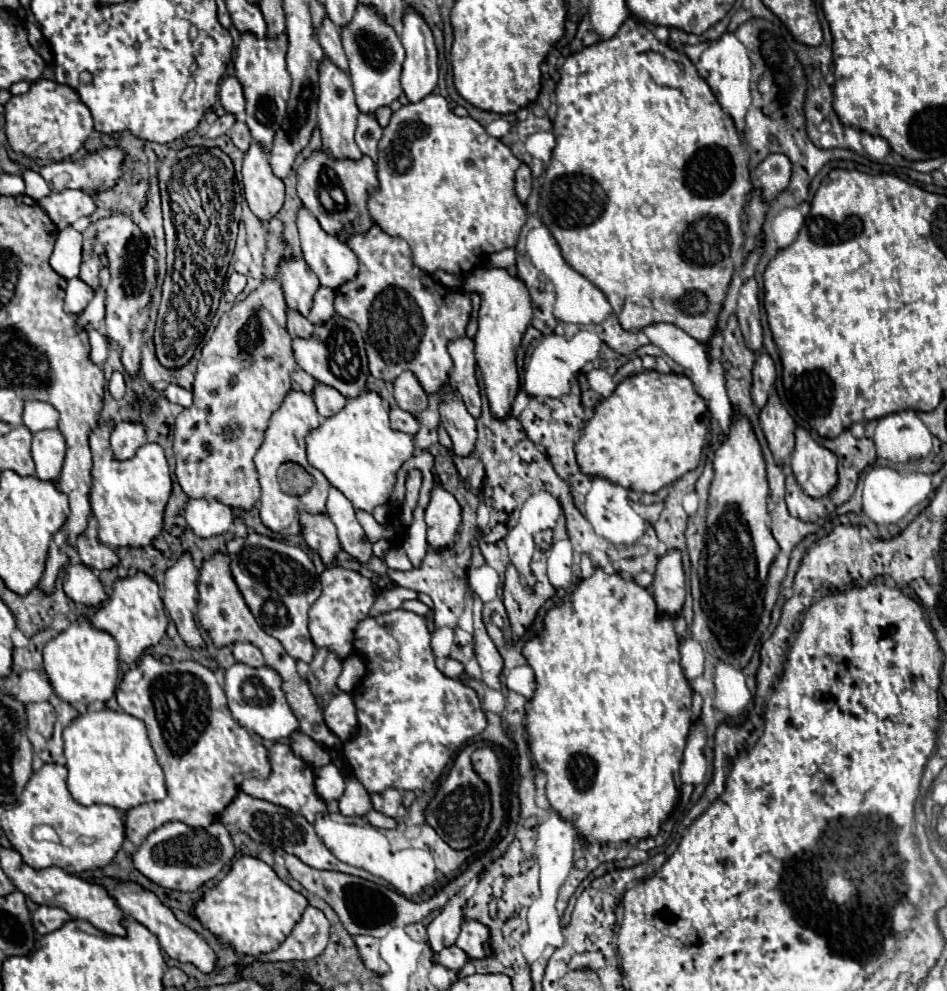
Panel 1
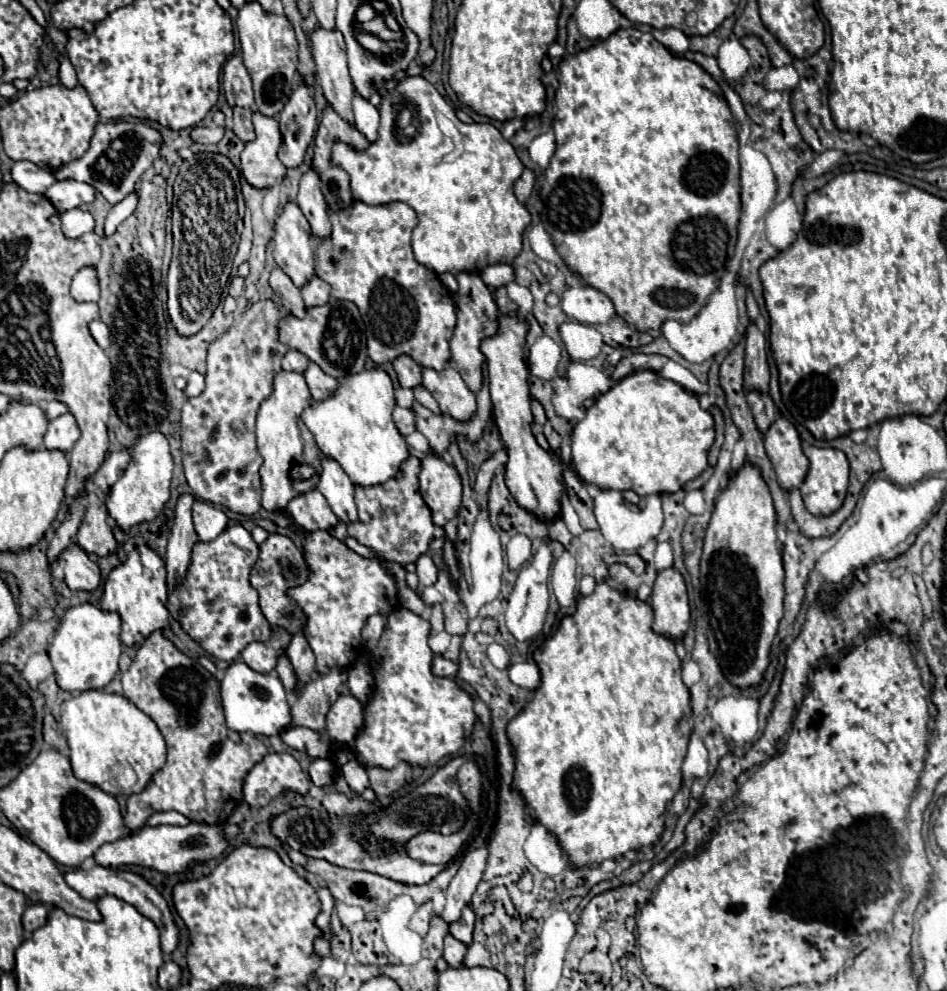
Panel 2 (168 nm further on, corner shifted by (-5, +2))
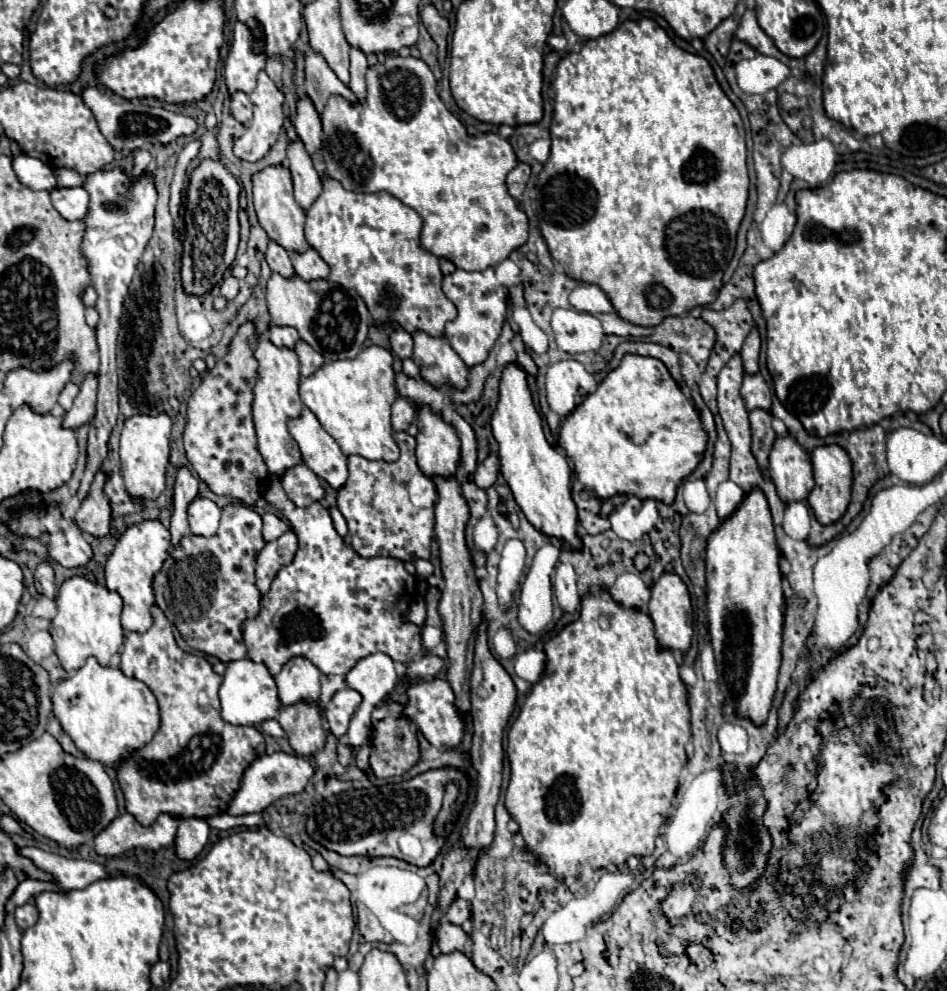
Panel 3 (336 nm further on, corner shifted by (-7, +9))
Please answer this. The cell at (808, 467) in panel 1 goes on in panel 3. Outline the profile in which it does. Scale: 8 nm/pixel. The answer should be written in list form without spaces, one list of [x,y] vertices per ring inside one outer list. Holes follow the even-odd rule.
[[[825,445],[825,447],[817,447],[811,451],[811,461],[813,461],[813,473],[815,473],[815,487],[809,493],[807,501],[817,517],[819,523],[829,525],[833,521],[837,521],[847,505],[849,505],[849,495],[851,495],[851,461],[849,455],[845,453],[845,449],[841,449],[839,445]]]

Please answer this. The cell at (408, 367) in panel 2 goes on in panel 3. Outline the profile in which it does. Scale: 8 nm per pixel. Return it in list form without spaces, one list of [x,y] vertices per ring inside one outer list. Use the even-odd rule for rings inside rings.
[[[403,329],[393,331],[393,335],[391,335],[391,349],[393,349],[395,355],[399,355],[401,361],[411,359],[413,357],[413,337],[407,331],[403,331]]]

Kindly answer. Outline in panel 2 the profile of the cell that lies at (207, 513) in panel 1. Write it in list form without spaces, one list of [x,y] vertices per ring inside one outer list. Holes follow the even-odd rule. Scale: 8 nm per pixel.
[[[201,500],[195,502],[193,526],[195,526],[195,532],[201,542],[215,540],[227,528],[227,522],[229,522],[229,518],[217,506],[213,506],[209,502],[201,502]]]

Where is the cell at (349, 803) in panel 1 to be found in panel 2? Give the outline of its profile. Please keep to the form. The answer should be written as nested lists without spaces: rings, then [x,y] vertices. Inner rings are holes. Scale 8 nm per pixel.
[[[349,760],[341,770],[343,770],[343,776],[353,792],[363,792],[369,786],[369,778],[367,778],[365,766],[361,762]]]

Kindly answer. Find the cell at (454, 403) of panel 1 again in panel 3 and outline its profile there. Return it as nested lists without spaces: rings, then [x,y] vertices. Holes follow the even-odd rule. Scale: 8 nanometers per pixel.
[[[419,331],[413,335],[413,341],[413,361],[429,385],[437,385],[437,389],[443,385],[455,387],[459,391],[465,389],[467,365],[461,361],[461,357],[457,357],[447,339],[435,339]]]

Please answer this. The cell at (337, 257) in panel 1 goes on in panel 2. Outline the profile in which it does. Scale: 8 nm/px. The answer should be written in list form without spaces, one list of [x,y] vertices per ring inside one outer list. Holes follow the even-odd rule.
[[[309,166],[309,170],[303,174],[301,184],[299,184],[299,194],[297,194],[297,204],[307,216],[313,236],[323,238],[329,236],[331,232],[331,222],[327,220],[327,204],[321,192],[321,178],[319,174]]]

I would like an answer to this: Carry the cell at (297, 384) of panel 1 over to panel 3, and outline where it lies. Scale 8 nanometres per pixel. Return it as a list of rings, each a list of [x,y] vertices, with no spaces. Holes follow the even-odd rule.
[[[271,327],[269,329],[269,339],[277,347],[287,347],[293,349],[299,341],[299,333],[293,327]]]

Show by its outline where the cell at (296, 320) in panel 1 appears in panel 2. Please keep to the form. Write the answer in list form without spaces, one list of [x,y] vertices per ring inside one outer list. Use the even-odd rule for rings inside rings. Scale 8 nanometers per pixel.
[[[275,266],[275,268],[271,270],[269,284],[271,284],[273,292],[279,296],[281,306],[283,306],[287,312],[291,312],[293,316],[303,316],[305,304],[303,304],[303,298],[299,296],[299,288],[291,282],[291,278],[289,278],[279,266]]]

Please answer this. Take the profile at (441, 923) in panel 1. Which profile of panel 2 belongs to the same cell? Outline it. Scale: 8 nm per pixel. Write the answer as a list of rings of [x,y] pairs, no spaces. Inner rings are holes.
[[[487,846],[483,848],[475,848],[475,850],[469,850],[463,860],[461,860],[461,866],[455,874],[455,878],[451,880],[449,888],[447,888],[447,902],[445,902],[445,910],[441,914],[441,918],[451,924],[455,920],[459,920],[461,916],[461,910],[469,904],[483,872],[485,872],[485,864],[487,864]]]

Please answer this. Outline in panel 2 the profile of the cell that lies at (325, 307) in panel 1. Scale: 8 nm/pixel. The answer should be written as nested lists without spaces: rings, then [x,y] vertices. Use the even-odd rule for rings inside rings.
[[[313,276],[305,286],[301,286],[301,296],[303,296],[303,302],[307,308],[327,304],[329,292],[331,292],[331,286],[317,276]]]

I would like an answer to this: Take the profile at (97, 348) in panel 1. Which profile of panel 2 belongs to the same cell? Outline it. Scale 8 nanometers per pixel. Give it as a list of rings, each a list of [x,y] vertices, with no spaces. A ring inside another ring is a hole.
[[[93,320],[89,324],[89,332],[91,332],[91,336],[95,338],[95,342],[101,348],[107,348],[107,344],[109,344],[109,328],[101,320]]]

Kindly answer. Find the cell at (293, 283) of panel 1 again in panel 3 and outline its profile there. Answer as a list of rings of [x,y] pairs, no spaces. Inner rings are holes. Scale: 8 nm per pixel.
[[[267,167],[261,173],[253,175],[253,199],[255,199],[255,211],[259,217],[259,223],[273,241],[277,241],[285,251],[305,253],[305,249],[309,249],[303,235],[305,211],[301,209],[301,205],[297,205],[293,197],[293,183],[291,183],[289,169]]]

